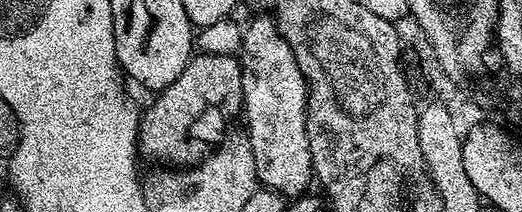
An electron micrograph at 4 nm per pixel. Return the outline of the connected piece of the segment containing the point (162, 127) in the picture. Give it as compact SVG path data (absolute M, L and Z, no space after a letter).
M195 54L187 61L185 70L139 117L137 152L157 166L194 166L208 155L209 147L224 139L227 120L243 111L245 73L235 56L225 54Z

